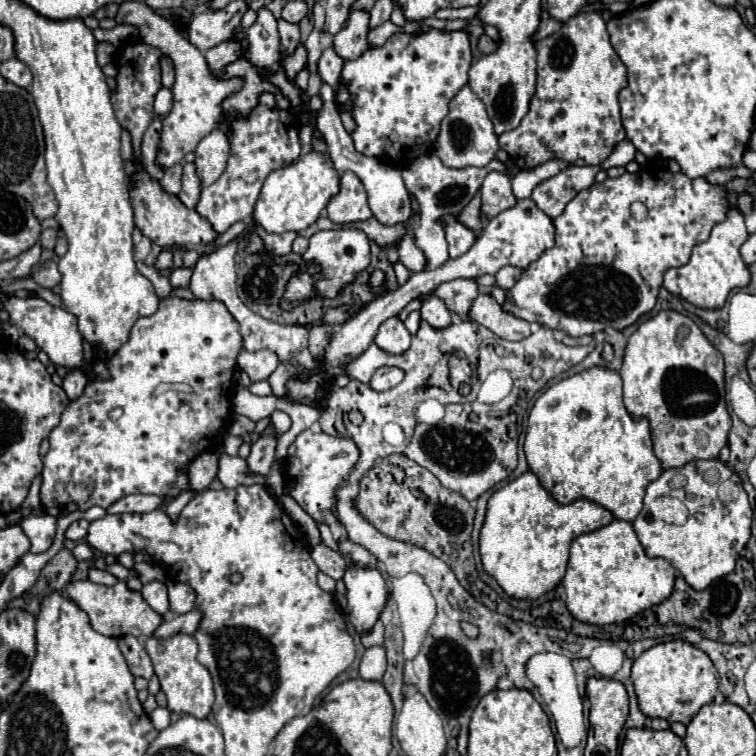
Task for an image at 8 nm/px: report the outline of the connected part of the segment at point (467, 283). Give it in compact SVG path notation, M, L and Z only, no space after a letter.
M457 278L451 282L443 282L435 294L447 304L451 312L457 312L467 320L467 310L471 302L479 296L479 284L475 278Z

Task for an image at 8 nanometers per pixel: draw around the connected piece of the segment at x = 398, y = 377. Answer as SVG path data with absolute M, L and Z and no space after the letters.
M383 366L383 368L379 368L379 370L373 374L369 386L371 386L373 390L377 390L377 392L385 392L385 390L397 386L397 384L403 380L403 376L405 376L405 374L403 374L399 368L387 368L387 366Z

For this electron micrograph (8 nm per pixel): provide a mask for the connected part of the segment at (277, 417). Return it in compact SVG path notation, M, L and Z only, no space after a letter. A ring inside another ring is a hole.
M275 410L275 412L271 414L269 426L275 430L275 438L281 438L281 434L289 430L289 426L291 426L291 418L289 418L285 412L279 412L279 410Z

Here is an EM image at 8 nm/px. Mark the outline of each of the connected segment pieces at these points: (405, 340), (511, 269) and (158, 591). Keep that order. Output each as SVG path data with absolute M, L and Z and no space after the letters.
M395 316L395 318L389 318L387 322L383 322L383 326L379 326L379 332L375 336L375 344L383 352L399 356L399 354L409 350L409 346L411 346L411 334L403 326L403 322Z
M503 266L503 268L495 274L497 286L503 288L503 290L507 290L507 288L511 288L511 286L521 278L521 274L523 274L523 270L517 268L517 266Z
M153 580L143 586L141 590L145 602L157 612L157 614L167 614L169 612L169 602L167 602L167 586L161 580Z

